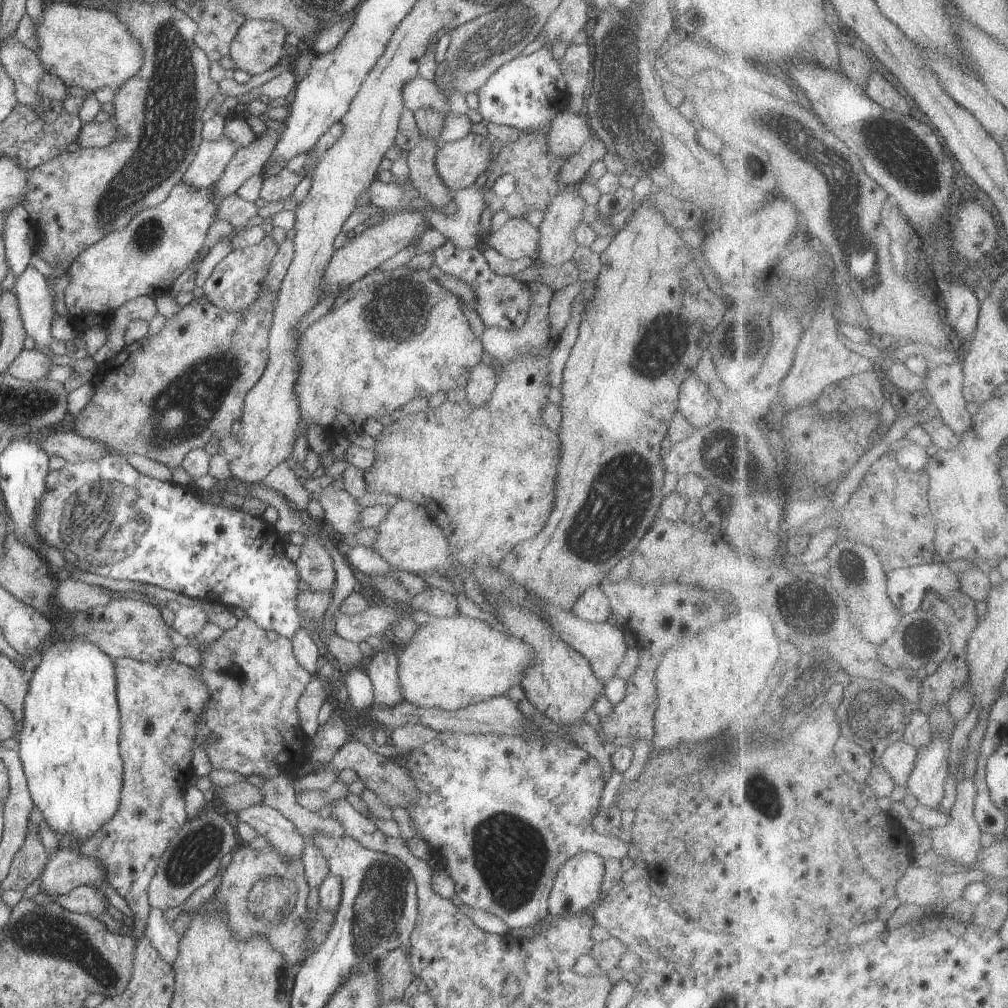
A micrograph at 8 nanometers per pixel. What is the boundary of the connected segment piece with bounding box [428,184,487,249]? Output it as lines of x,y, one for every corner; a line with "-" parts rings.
474,184
470,187
454,192
454,194
452,194
452,200
458,207
457,213
454,215
447,216
444,213
435,211
428,212
428,220
432,225
431,228
435,228
442,233
447,240
453,241
455,246
462,249
472,249
482,241
479,234
479,229
481,228
479,223
484,208
487,208
485,192

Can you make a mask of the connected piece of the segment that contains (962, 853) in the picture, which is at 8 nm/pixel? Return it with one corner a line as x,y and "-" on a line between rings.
959,777
958,796
955,807
951,811
951,822
942,827
934,827
924,832
928,837
933,839
933,850
938,855
943,855
946,859
953,859
959,863
961,868
970,867
980,863
981,855
983,854
984,832
976,819
976,806
979,789
975,778

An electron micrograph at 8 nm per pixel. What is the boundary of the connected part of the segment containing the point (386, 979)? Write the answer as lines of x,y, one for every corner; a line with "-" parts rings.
403,944
398,949
392,950
377,966
377,973
381,978
379,989
381,1006
394,1000
401,1000
406,988
415,979
410,956
407,955
405,948

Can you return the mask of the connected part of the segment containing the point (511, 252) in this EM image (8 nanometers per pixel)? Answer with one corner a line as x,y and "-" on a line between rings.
523,218
508,220
500,230
492,230
483,241
487,247
514,261
532,257
539,248
539,239
538,228

